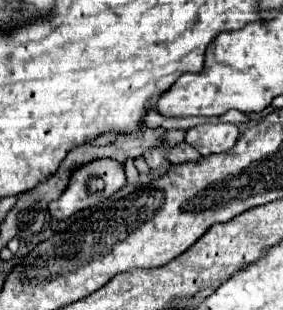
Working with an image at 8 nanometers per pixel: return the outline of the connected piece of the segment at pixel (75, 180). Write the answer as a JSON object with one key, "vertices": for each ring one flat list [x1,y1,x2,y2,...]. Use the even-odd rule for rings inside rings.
{"vertices":[[97,159,95,163,85,163,71,175,67,191,51,203,49,213,57,219,65,219,89,205,101,203,125,185,125,165,115,159]]}

